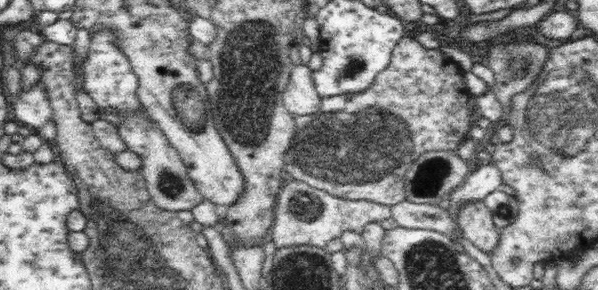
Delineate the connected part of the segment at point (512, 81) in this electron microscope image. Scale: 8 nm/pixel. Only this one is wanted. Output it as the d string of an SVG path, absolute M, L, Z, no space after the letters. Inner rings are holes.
M524 41L520 45L514 43L514 45L492 45L490 47L490 57L486 57L487 65L496 75L492 90L506 113L508 111L512 113L513 99L516 95L520 95L536 85L538 79L541 78L541 71L548 57L548 49L538 45L538 43L526 43Z

